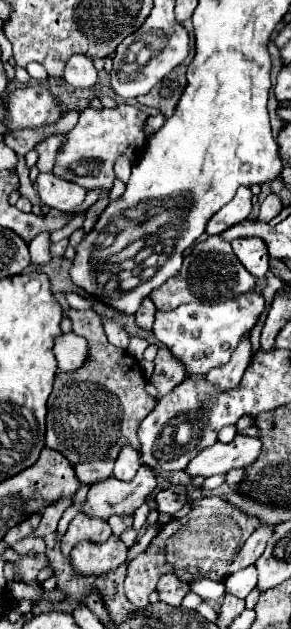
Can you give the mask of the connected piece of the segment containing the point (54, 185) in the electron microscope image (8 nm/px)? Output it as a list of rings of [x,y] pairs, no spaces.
[[[38,174],[36,186],[38,186],[40,202],[48,208],[56,208],[62,212],[70,212],[80,206],[88,191],[86,188],[50,174]]]

